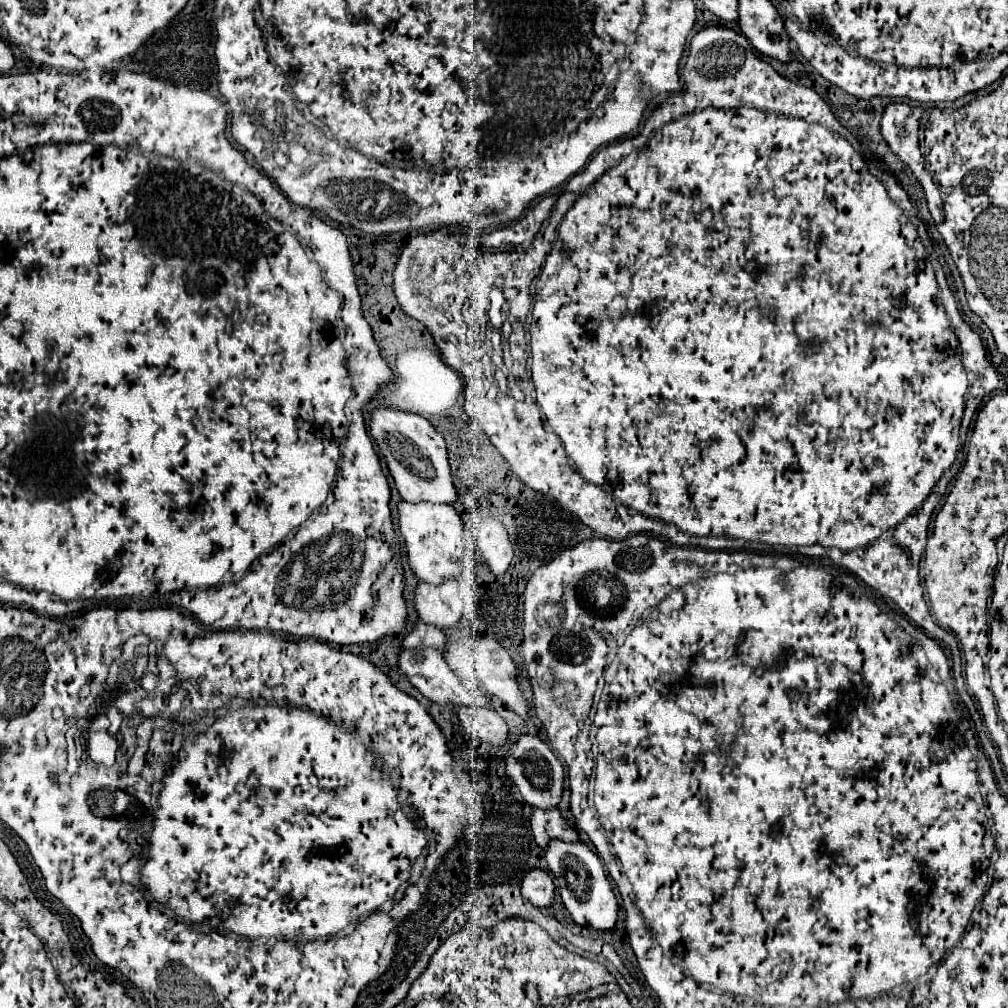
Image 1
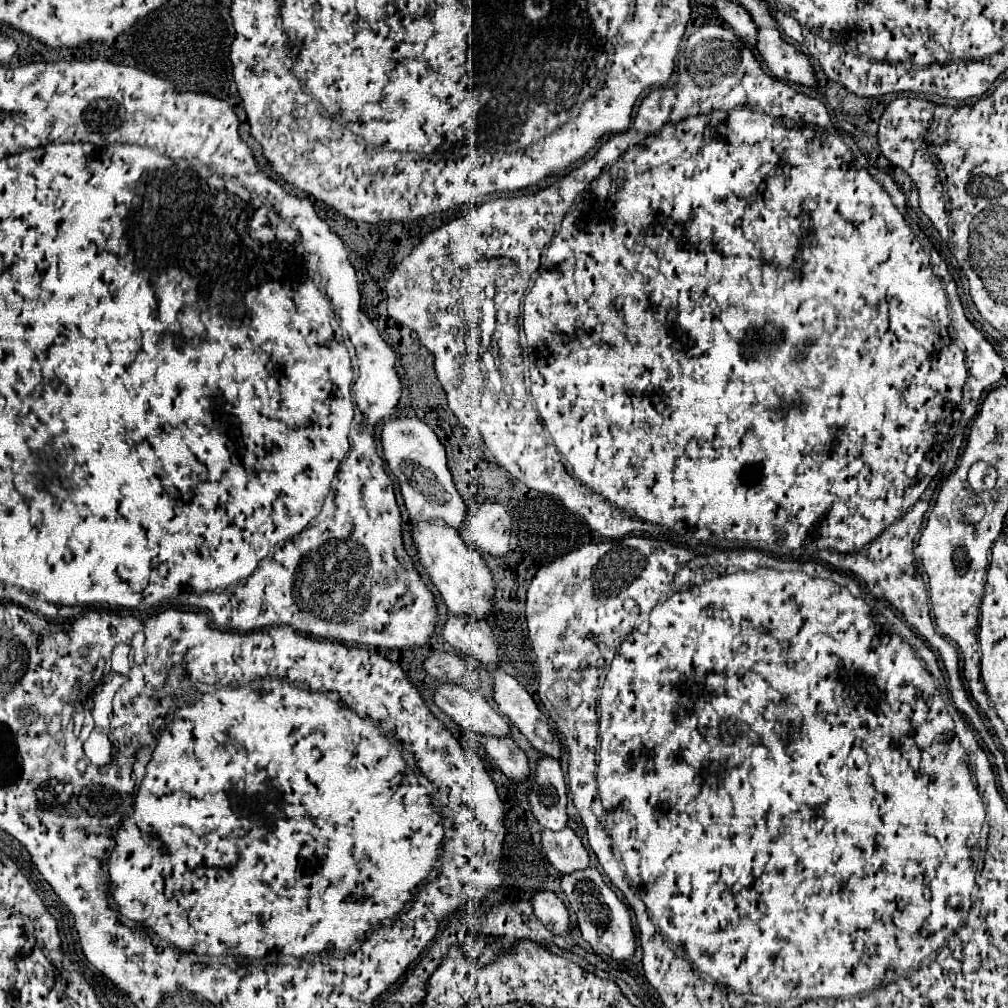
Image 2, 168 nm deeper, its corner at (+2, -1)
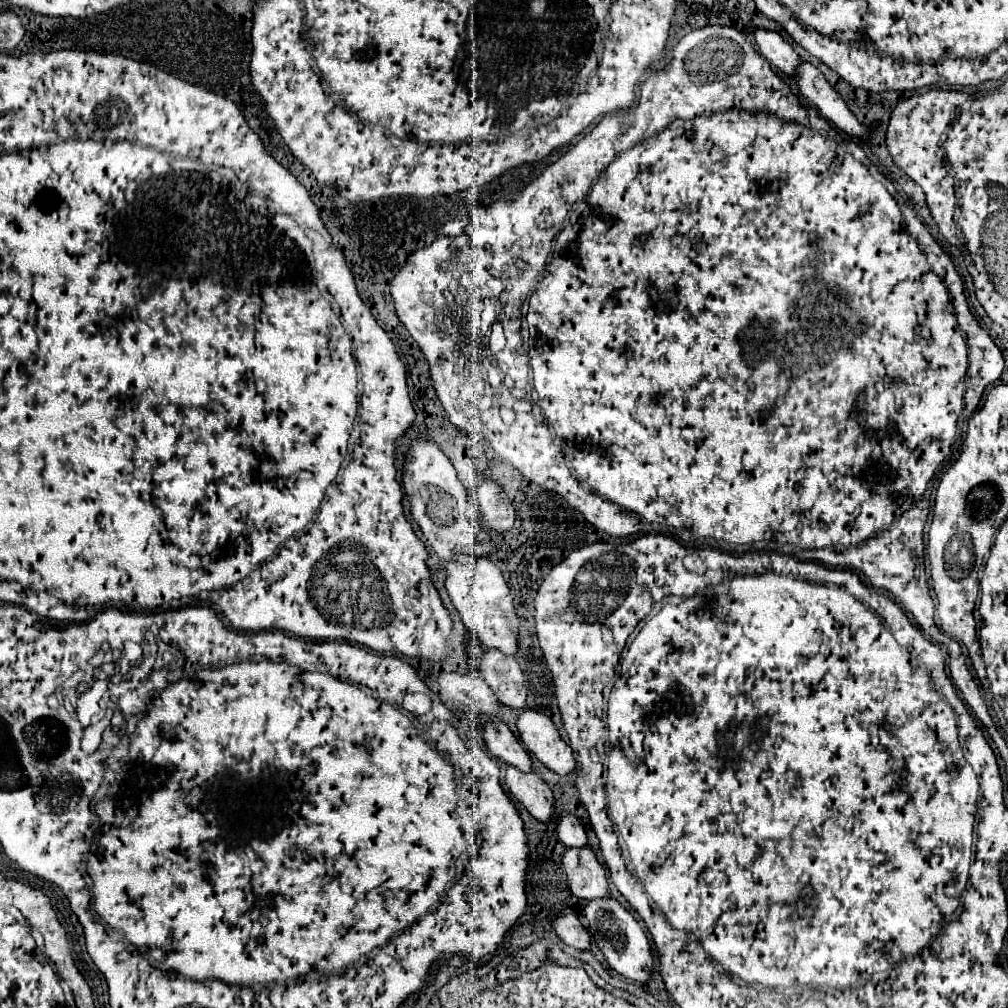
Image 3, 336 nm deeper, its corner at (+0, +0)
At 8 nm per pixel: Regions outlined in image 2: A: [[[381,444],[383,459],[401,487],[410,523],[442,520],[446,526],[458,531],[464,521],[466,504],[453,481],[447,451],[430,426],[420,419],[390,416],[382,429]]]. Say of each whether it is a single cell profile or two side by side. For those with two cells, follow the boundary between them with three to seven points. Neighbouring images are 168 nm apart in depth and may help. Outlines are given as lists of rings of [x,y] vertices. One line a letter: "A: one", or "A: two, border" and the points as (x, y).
A: one

